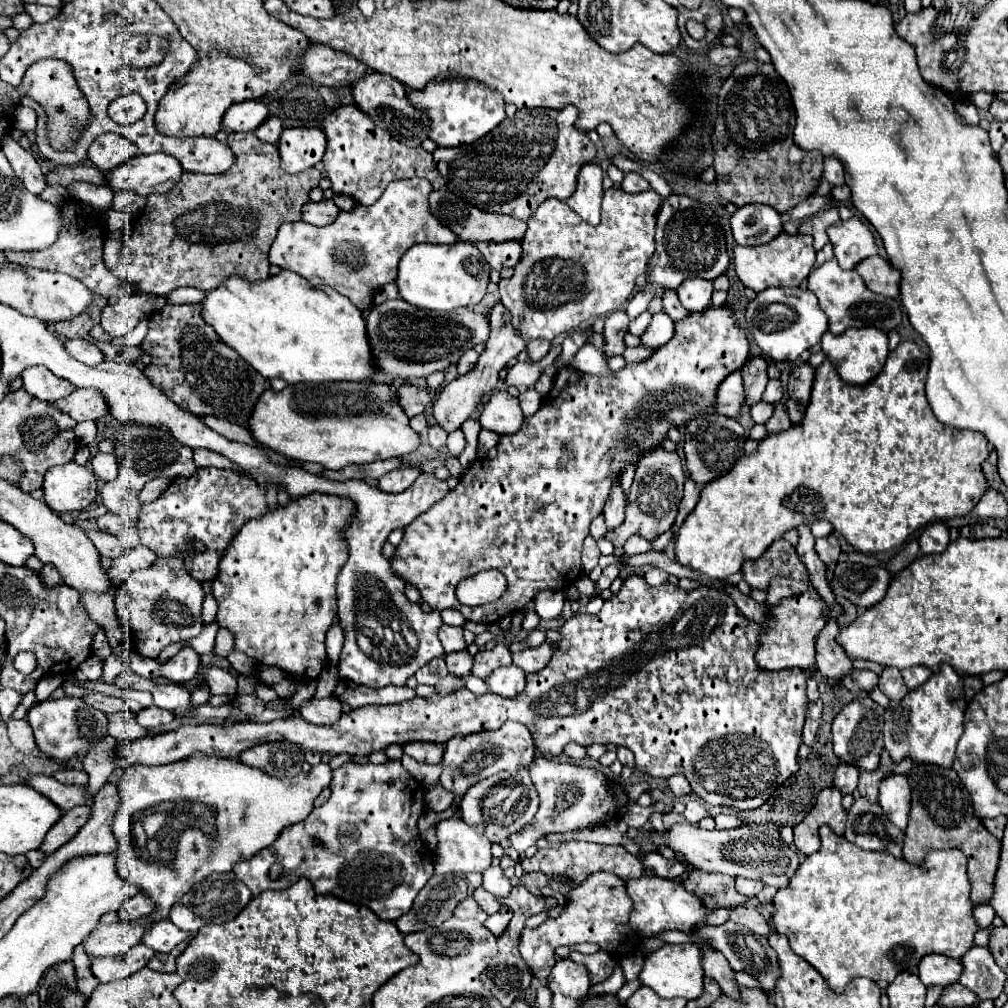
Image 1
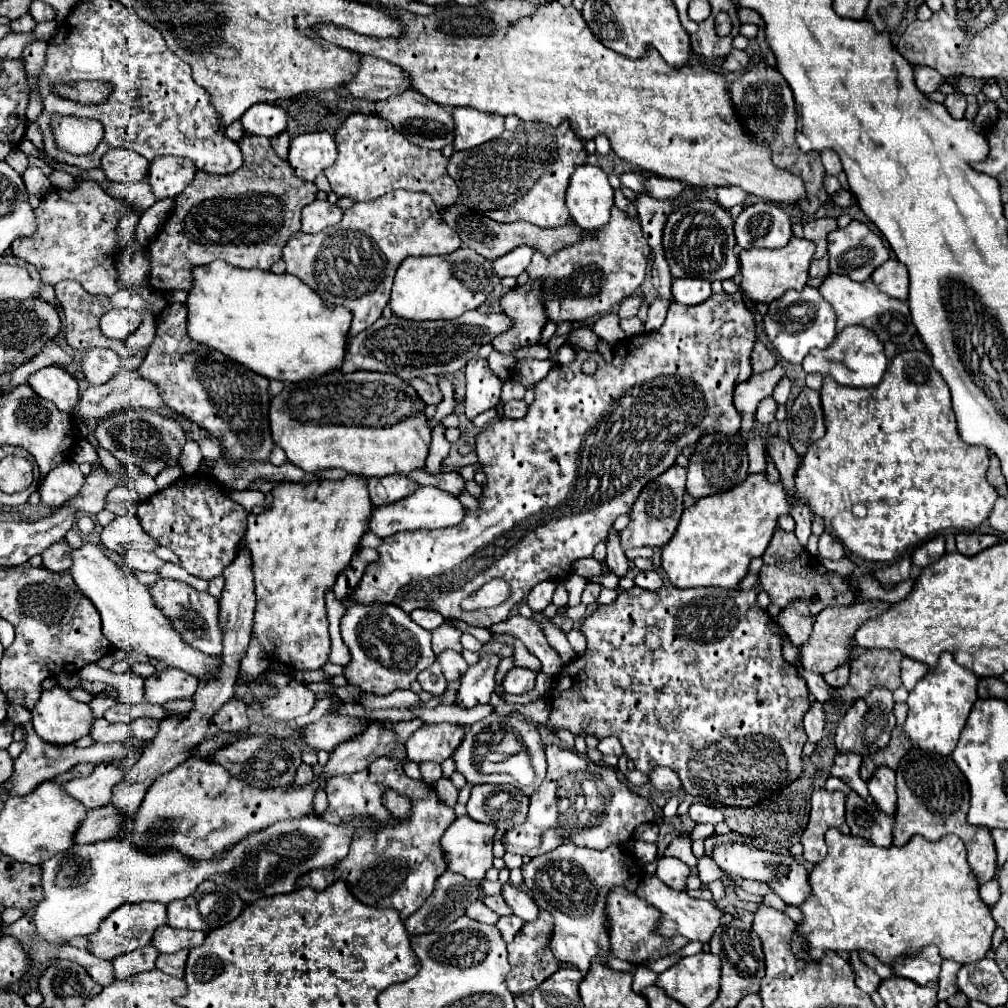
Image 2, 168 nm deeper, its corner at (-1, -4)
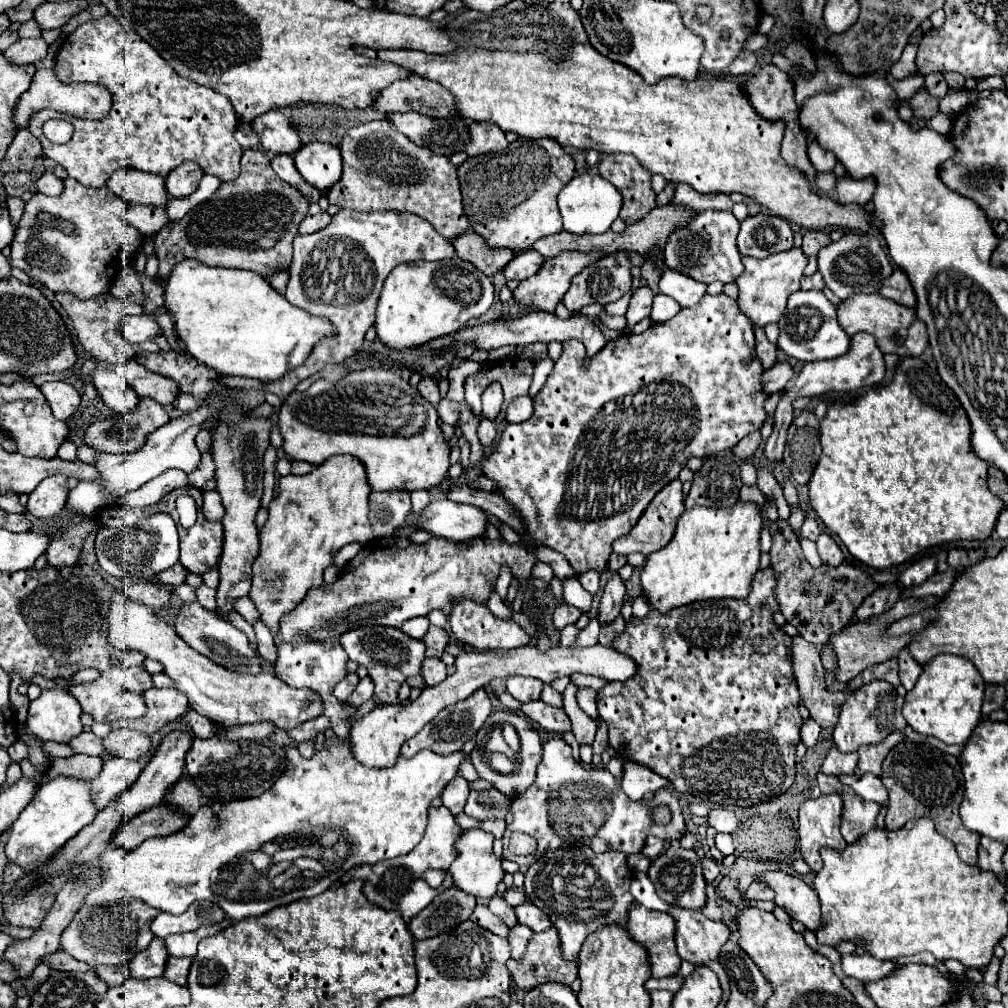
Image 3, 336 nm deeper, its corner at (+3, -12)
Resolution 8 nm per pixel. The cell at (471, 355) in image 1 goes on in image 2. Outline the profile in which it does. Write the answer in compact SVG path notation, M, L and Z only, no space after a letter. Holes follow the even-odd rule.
M474 356L466 364L466 418L474 420L480 412L496 408L500 402L502 380L488 368L486 360Z

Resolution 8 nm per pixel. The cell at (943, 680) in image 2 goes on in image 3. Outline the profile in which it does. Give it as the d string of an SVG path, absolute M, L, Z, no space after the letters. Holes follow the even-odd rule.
M940 654L934 656L920 674L914 690L904 696L906 722L924 736L934 736L946 744L964 744L980 720L984 680L966 658Z

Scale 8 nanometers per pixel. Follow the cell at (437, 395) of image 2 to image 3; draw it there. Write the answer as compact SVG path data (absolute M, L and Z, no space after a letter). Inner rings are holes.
M424 376L424 378L422 378L422 382L418 384L418 392L420 392L426 400L430 400L430 404L434 404L434 406L440 402L438 386L434 384L434 380L432 380L430 376Z

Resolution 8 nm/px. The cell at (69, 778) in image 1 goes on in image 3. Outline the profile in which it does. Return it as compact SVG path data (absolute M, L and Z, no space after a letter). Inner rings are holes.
M76 754L72 758L54 758L46 776L48 778L68 776L68 778L76 778L76 780L92 780L100 774L102 764L104 764L102 758L86 756L86 754Z

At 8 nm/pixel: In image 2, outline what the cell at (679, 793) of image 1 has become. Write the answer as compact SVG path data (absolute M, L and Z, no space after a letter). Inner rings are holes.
M654 768L648 774L648 778L654 784L654 788L660 792L678 792L680 790L680 778L670 768Z

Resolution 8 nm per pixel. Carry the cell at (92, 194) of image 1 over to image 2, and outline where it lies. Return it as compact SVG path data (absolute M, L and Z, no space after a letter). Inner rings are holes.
M54 170L54 172L48 176L48 180L52 182L54 188L64 188L64 190L74 188L74 184L76 184L76 178L70 176L70 174L66 174L66 172L62 172L62 170Z

